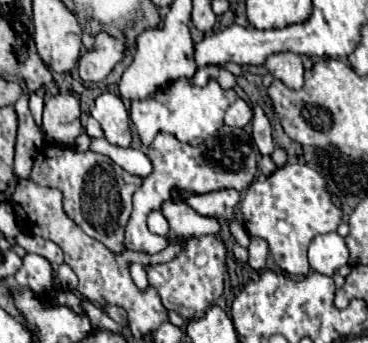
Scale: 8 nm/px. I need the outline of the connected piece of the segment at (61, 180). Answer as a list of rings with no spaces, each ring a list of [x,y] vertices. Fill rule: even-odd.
[[[45,144],[35,154],[31,180],[39,186],[51,186],[63,194],[65,214],[91,238],[103,242],[113,254],[125,250],[125,228],[131,216],[131,196],[141,186],[139,176],[129,176],[109,156],[95,152],[77,152],[71,146]]]

